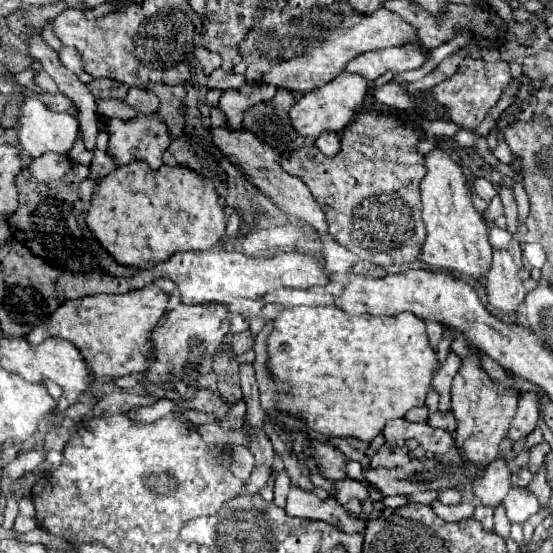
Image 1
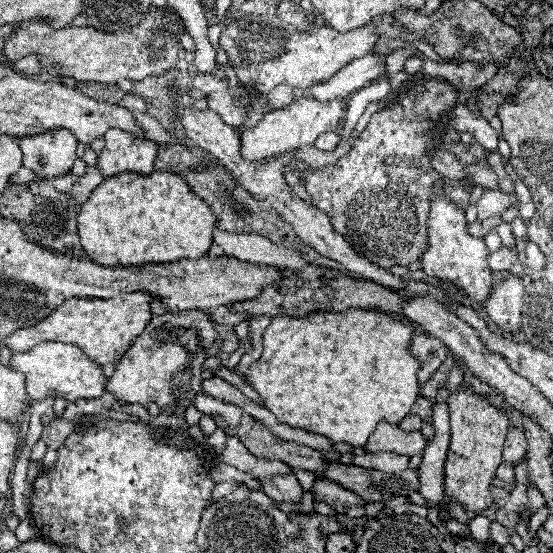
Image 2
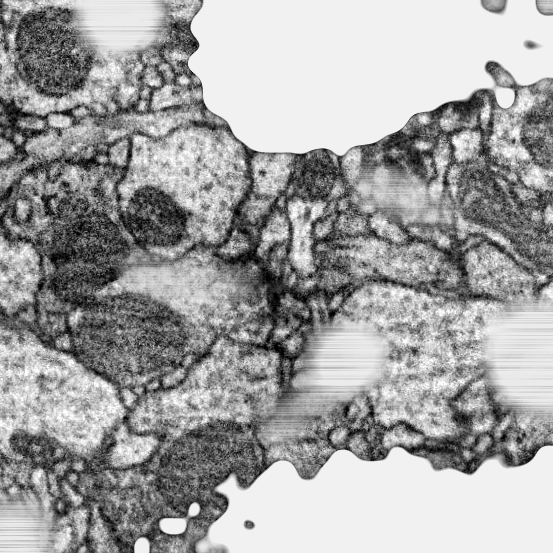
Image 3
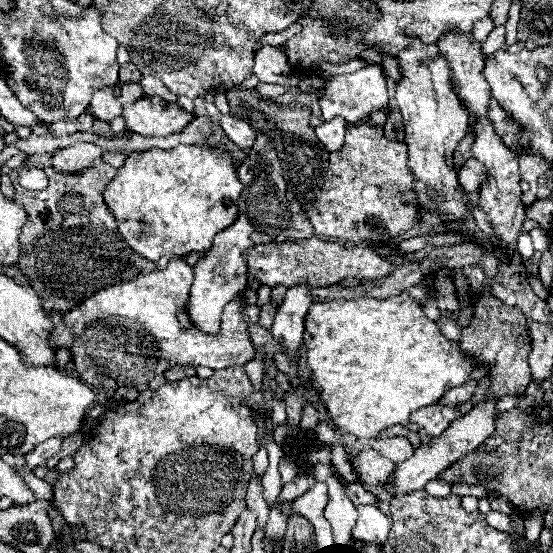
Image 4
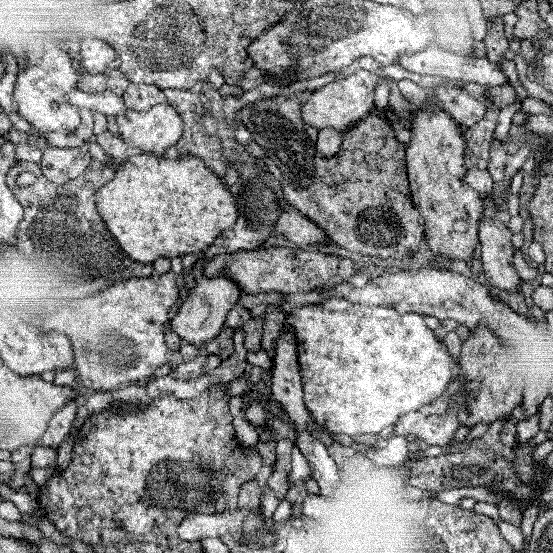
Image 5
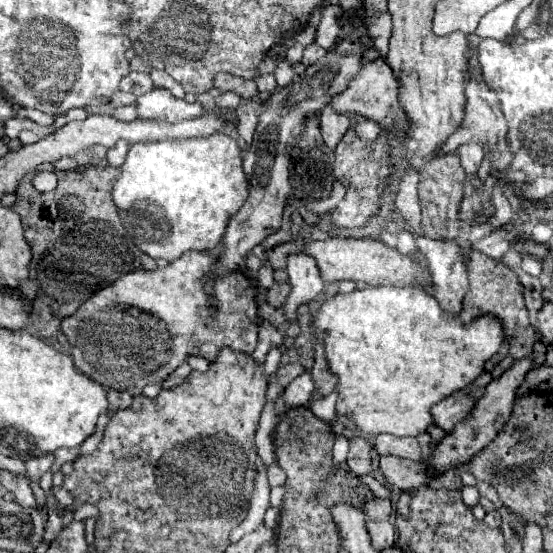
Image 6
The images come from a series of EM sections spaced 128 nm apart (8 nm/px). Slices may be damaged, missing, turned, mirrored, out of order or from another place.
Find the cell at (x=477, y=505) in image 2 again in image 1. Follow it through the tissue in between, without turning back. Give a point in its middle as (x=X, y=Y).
(x=483, y=409)

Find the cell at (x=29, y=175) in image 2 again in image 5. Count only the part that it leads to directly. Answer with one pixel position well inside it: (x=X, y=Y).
(x=61, y=166)

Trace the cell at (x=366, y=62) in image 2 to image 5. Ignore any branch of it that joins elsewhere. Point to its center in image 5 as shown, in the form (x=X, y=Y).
(x=433, y=61)

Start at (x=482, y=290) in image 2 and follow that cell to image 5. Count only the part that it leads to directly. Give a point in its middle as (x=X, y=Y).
(x=436, y=166)

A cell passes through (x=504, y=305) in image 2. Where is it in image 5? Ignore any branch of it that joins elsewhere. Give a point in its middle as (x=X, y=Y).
(x=497, y=253)

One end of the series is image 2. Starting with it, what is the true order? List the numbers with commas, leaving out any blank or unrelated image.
2, 1, 5, 4, 6, 3

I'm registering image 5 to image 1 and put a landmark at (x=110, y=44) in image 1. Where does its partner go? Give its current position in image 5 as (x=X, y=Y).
(x=110, y=44)

